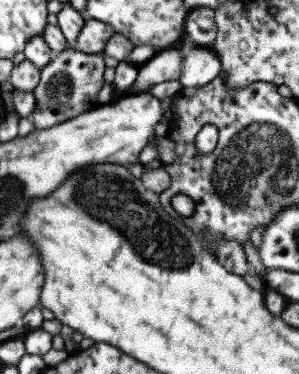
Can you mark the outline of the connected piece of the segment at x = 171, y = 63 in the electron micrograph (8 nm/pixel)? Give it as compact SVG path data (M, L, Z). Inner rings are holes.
M172 46L156 51L146 62L137 66L138 73L133 85L127 91L121 91L118 96L147 92L152 85L178 80L181 63L183 49Z

